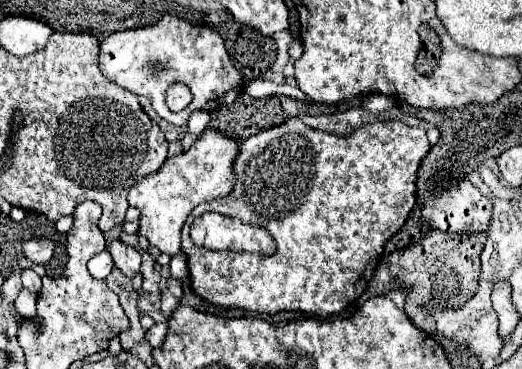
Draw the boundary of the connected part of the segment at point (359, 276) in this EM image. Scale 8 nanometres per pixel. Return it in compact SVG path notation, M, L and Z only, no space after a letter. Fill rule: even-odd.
M289 118L287 122L283 122L281 126L275 126L271 130L265 130L265 132L259 132L251 138L247 138L245 142L241 142L239 146L239 154L237 154L237 160L233 162L233 174L235 174L235 184L233 184L233 190L231 194L223 196L223 198L217 198L217 200L211 200L209 204L199 204L187 218L185 226L183 226L183 232L181 232L181 250L185 252L187 256L187 264L189 264L189 278L191 278L191 288L193 292L203 298L205 302L209 304L215 304L215 306L223 306L223 308L241 308L241 310L251 310L251 312L261 312L261 314L275 314L275 312L281 312L281 310L303 310L303 312L313 312L313 314L319 314L319 316L331 316L331 314L337 314L341 310L345 310L351 302L355 302L367 288L369 280L373 278L373 272L379 264L379 258L383 254L383 246L385 242L397 234L405 220L409 218L413 206L415 206L415 178L417 178L417 168L419 168L419 162L421 158L429 152L429 142L427 142L427 136L425 136L425 130L421 128L411 128L403 122L375 122L375 124L367 124L367 126L361 126L355 130L355 134L347 136L347 138L341 138L341 136L333 136L333 134L327 134L327 132L321 132L321 130L315 130L307 124L303 124L301 118ZM203 212L219 212L219 214L225 214L225 216L231 216L231 218L241 218L241 222L247 222L247 224L253 224L253 226L261 226L265 228L275 244L277 244L277 250L273 255L262 255L244 252L231 252L226 251L212 251L199 248L191 242L189 238L189 228L193 223L193 218L203 214Z

